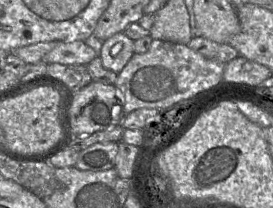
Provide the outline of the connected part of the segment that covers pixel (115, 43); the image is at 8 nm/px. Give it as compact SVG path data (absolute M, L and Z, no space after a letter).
M119 32L102 43L100 57L103 66L119 74L134 55L134 43L124 32Z

